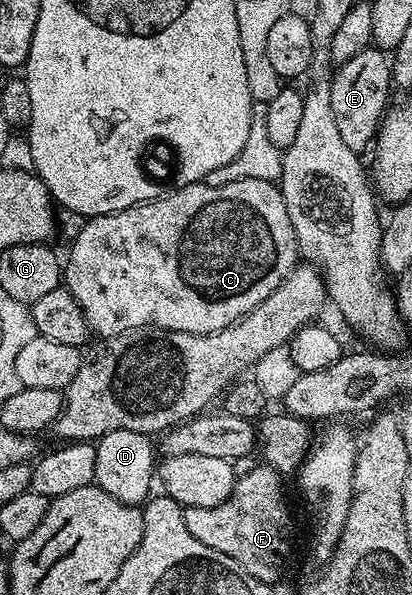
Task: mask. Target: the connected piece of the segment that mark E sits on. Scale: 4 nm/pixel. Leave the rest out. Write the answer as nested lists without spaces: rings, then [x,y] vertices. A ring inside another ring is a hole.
[[[365,47],[356,57],[337,64],[330,80],[332,85],[332,113],[340,128],[340,138],[348,144],[348,149],[362,153],[375,140],[382,116],[391,104],[392,59],[381,47]]]

